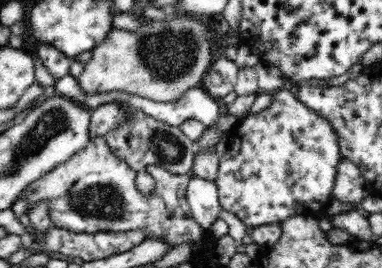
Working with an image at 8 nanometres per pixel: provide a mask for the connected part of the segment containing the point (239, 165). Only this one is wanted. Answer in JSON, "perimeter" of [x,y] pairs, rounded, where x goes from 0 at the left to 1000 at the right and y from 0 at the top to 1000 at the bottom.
{"perimeter":[[[749,325],[704,351],[704,396],[675,425],[641,437],[592,519],[594,567],[576,582],[563,679],[581,780],[620,802],[649,858],[681,836],[736,832],[764,806],[840,817],[872,743],[869,709],[898,590],[882,481],[830,410],[793,388],[770,328]]]}

